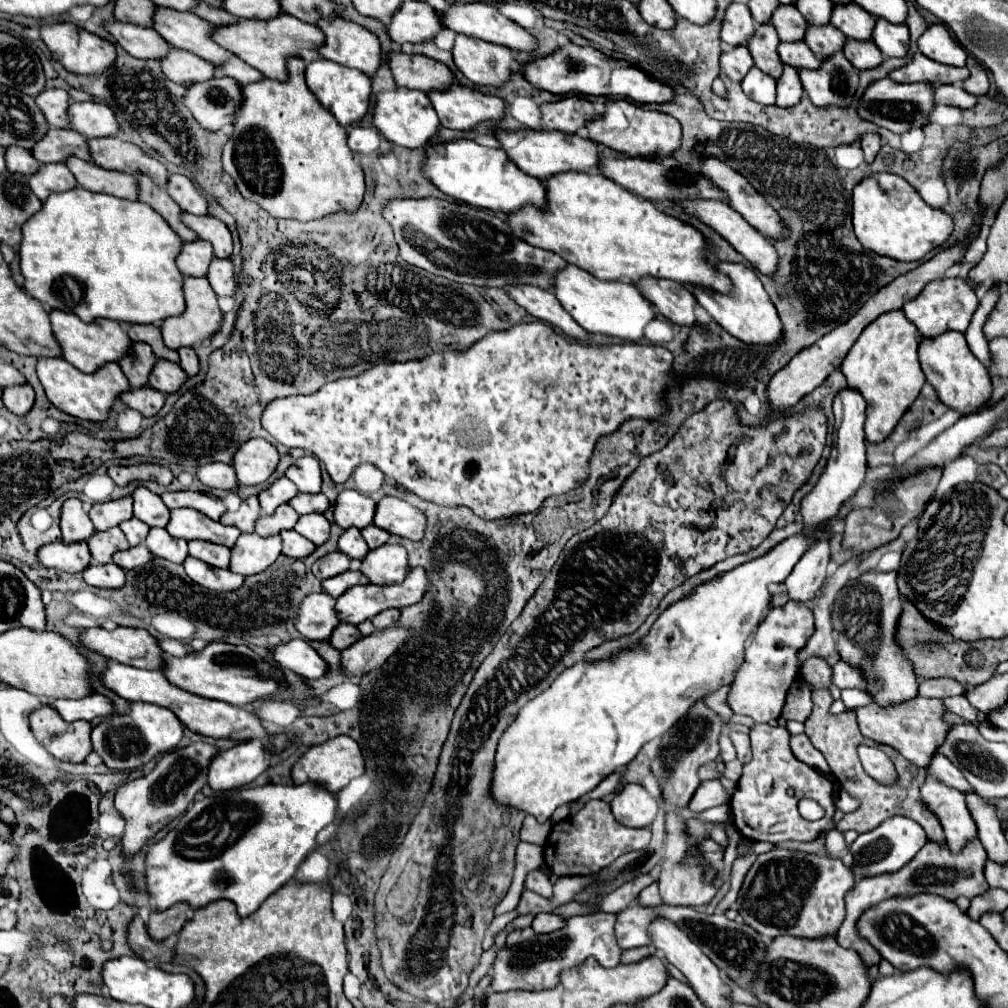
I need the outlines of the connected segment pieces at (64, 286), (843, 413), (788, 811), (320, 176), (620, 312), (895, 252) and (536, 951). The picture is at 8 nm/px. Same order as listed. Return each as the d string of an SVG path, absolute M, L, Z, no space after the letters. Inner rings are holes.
M81 186L67 192L53 192L45 202L43 208L23 224L23 240L19 246L19 258L21 258L21 274L25 276L25 290L39 302L47 302L51 308L61 308L63 312L77 314L83 322L91 322L95 318L111 318L117 322L133 322L133 324L161 324L167 316L177 316L185 310L183 300L183 274L175 266L175 256L181 250L181 238L169 228L169 224L153 210L149 204L137 202L137 200L119 200L111 194L95 194Z
M849 386L839 390L833 398L833 414L835 414L835 440L831 456L827 460L827 468L821 474L817 486L801 502L801 520L803 530L807 532L819 528L825 520L833 518L839 512L839 506L843 506L847 496L859 490L865 478L865 432L863 432L865 400L859 394L859 390Z
M755 724L749 731L753 760L743 766L743 774L737 782L737 790L731 798L731 814L733 824L741 836L749 840L765 840L765 842L811 842L821 836L833 818L833 784L819 774L815 768L797 760L789 748L789 732L783 726ZM787 788L795 788L795 794L789 796ZM813 798L825 810L825 816L817 822L809 822L799 816L799 800Z
M299 58L287 60L289 80L261 80L243 86L243 104L235 118L235 134L223 150L223 170L235 180L237 190L257 202L273 218L291 218L299 222L317 220L337 212L355 212L365 194L365 178L361 166L355 162L347 146L347 132L337 124L335 116L327 112L305 84L305 62Z
M569 264L563 272L557 274L557 286L555 286L555 296L571 312L571 316L587 330L593 334L605 334L629 342L639 342L645 336L645 326L657 318L657 312L653 304L641 294L641 290L635 284L625 284L625 282L603 282L595 280L589 272L583 272L581 268L575 268Z
M875 172L853 188L853 228L867 250L895 260L921 260L949 238L953 222L943 210L925 204L919 192L901 176Z
M589 914L565 918L567 924L551 934L535 936L529 942L517 944L513 948L503 948L495 958L495 974L491 988L495 992L509 990L547 990L555 988L559 982L559 972L567 968L577 968L589 956L595 956L601 966L617 966L621 962L621 948L615 944L615 914Z

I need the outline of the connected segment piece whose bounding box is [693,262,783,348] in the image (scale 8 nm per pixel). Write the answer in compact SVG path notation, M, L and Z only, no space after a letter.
M723 262L719 264L719 270L723 270L733 280L733 292L731 294L719 294L707 288L693 288L693 294L697 302L715 318L719 326L723 326L731 336L739 338L745 344L763 344L777 348L779 340L783 338L783 322L779 320L779 314L765 292L761 280L755 276L755 272L743 264Z

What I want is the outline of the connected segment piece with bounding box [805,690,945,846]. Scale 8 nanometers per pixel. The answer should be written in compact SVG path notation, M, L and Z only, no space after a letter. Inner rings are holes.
M813 690L813 712L811 716L805 720L805 734L809 736L809 740L813 742L813 746L817 750L823 752L831 772L835 774L835 778L841 782L841 786L855 798L859 800L859 808L851 814L845 814L841 818L841 822L837 824L839 832L845 830L855 830L859 834L869 832L873 828L877 828L883 820L891 818L891 816L907 816L915 822L921 824L921 828L927 832L927 838L939 846L945 846L945 836L943 836L943 826L939 824L939 818L935 814L931 814L931 810L923 804L921 796L919 796L919 786L925 780L925 768L915 768L915 764L911 764L909 760L903 760L903 756L899 756L899 752L895 752L891 746L885 744L875 744L873 740L867 740L859 734L857 728L857 720L853 712L843 712L843 714L831 714L829 708L833 704L833 696L829 694L829 690ZM865 744L865 746L875 746L879 750L883 750L891 762L897 768L899 774L899 782L895 786L881 786L877 784L871 776L867 776L861 768L859 756L857 756L857 748Z

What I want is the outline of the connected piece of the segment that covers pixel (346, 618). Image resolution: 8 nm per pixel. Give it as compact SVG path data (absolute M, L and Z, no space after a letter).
M409 568L407 570L407 576L405 576L405 582L403 582L403 588L401 584L395 584L395 586L373 586L373 584L367 584L367 586L353 586L349 588L345 594L341 594L337 598L337 610L341 612L339 618L341 622L345 624L361 624L363 620L369 620L373 618L375 614L383 612L383 610L389 610L389 608L405 608L405 606L411 606L415 602L419 602L425 592L429 590L431 586L431 580L429 580L429 574L421 574L415 578L415 568Z

